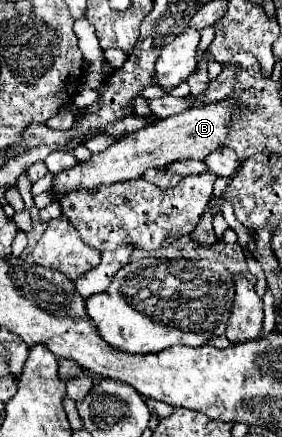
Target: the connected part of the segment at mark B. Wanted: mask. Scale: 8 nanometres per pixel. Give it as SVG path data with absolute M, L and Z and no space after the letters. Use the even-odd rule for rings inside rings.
M221 100L207 106L193 106L181 114L163 118L139 132L123 136L121 140L111 144L105 152L93 154L87 162L81 162L57 174L53 192L57 196L65 196L79 188L95 188L99 184L115 184L115 182L141 178L147 168L163 168L177 160L185 160L185 158L205 160L205 156L221 148L223 140L227 138L227 124L231 120L231 110L233 110L229 106L233 106L229 104L229 100Z

